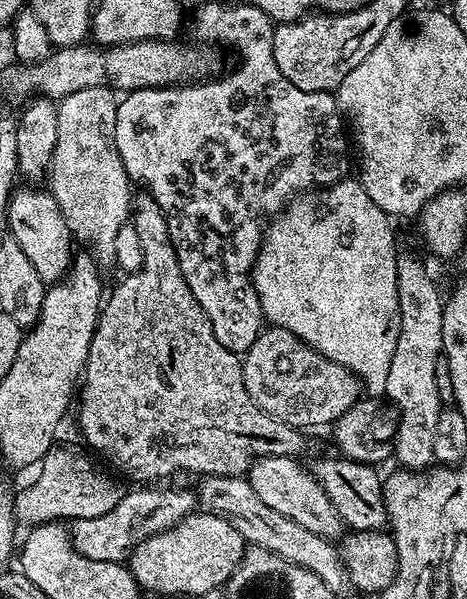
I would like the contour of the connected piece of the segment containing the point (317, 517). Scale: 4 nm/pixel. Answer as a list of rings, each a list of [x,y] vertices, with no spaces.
[[[269,456],[257,458],[245,477],[247,483],[257,492],[257,496],[269,508],[281,512],[281,516],[289,516],[289,520],[297,520],[301,528],[309,528],[309,532],[317,532],[317,536],[328,540],[335,540],[344,533],[345,527],[337,508],[325,496],[325,488],[317,484],[306,465],[299,463],[298,457]]]

